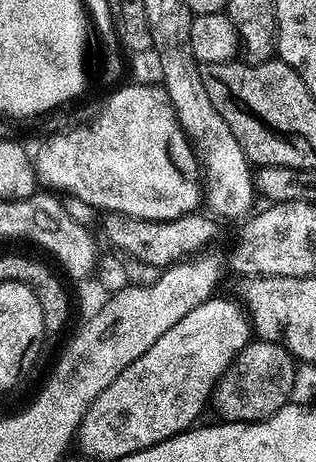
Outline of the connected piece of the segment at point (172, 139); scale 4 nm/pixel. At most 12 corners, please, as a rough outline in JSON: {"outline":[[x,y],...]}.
{"outline":[[160,84],[35,149],[45,189],[173,220],[202,204]]}

